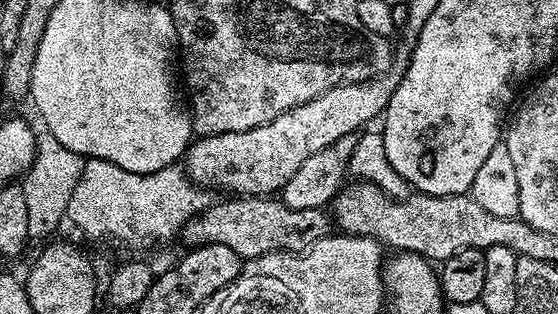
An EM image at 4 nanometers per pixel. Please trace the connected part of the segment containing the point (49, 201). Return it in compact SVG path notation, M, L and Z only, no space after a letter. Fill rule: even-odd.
M42 132L37 139L34 161L23 177L26 214L28 215L28 236L43 237L53 232L66 216L70 196L81 177L84 158L75 151L70 151L64 144L58 143L55 136Z

